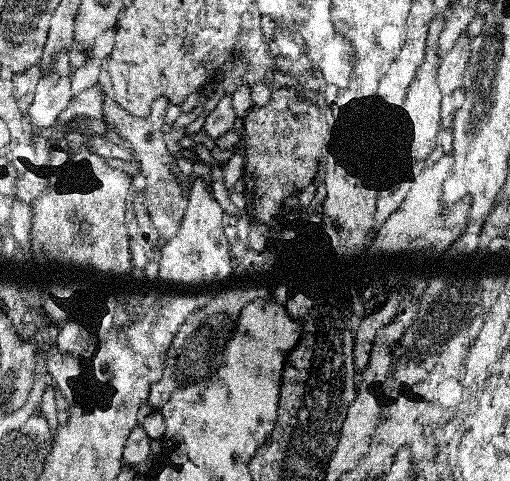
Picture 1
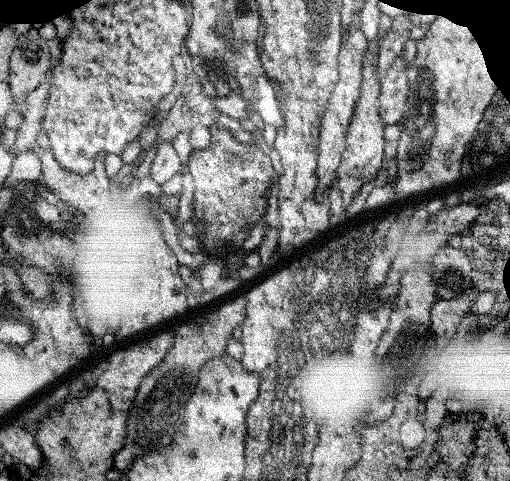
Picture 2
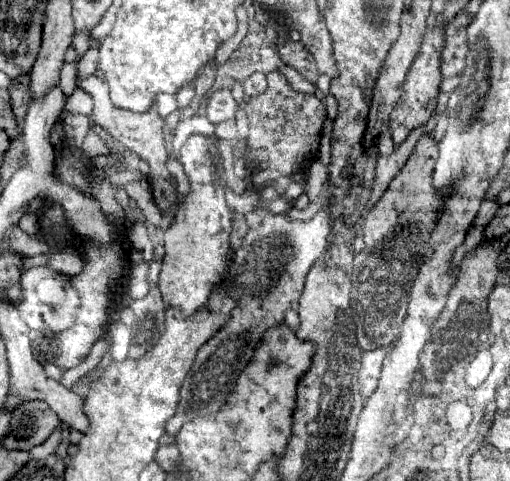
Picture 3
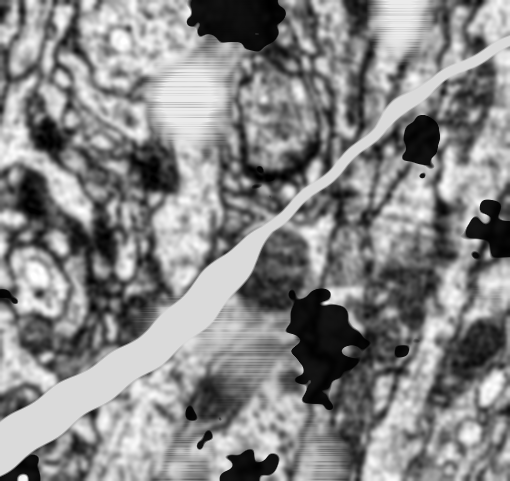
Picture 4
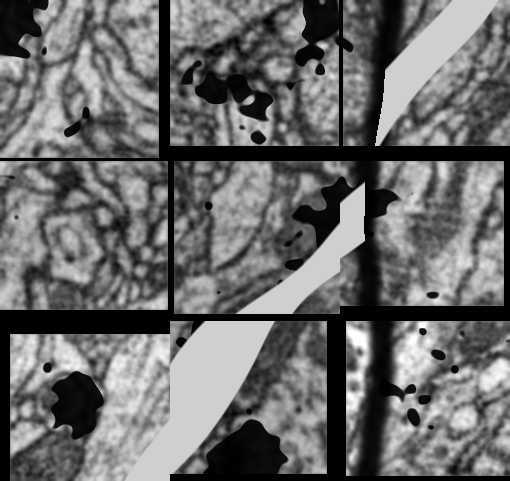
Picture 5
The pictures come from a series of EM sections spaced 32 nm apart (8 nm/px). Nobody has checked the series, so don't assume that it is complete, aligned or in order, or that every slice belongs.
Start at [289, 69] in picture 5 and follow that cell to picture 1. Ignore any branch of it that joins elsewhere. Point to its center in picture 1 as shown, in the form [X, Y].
[222, 121]

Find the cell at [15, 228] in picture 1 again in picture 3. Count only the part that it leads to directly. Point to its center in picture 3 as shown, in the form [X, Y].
[29, 223]

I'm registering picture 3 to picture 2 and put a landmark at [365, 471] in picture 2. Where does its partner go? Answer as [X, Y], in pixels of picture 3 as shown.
[411, 446]

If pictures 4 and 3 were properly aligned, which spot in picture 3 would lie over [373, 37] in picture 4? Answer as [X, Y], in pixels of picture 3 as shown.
[386, 54]

